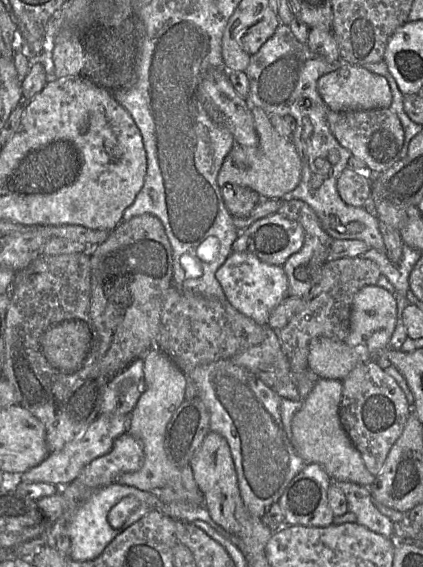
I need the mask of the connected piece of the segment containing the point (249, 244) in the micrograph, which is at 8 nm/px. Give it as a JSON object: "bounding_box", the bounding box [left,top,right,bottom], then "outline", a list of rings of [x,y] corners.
{"bounding_box":[232,212,303,266],"outline":[[[275,212],[242,230],[232,244],[232,252],[252,253],[265,263],[283,266],[303,241],[303,227]]]}

